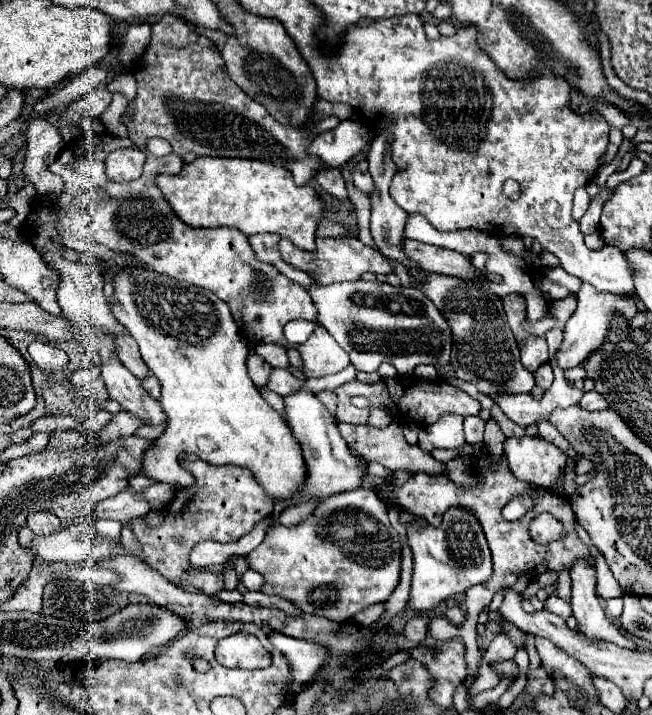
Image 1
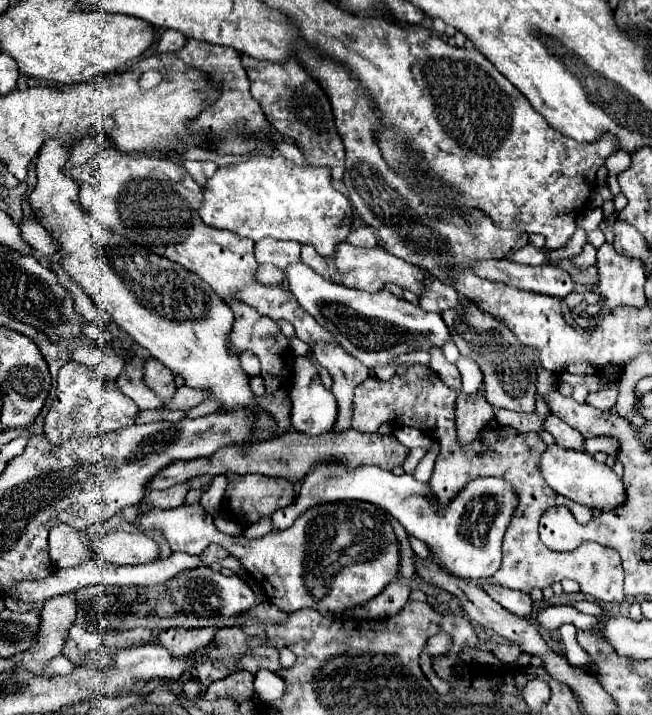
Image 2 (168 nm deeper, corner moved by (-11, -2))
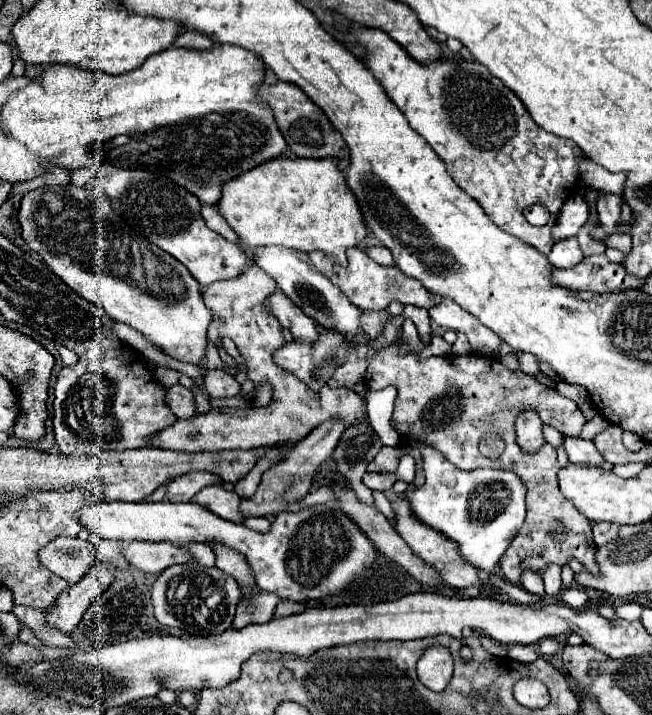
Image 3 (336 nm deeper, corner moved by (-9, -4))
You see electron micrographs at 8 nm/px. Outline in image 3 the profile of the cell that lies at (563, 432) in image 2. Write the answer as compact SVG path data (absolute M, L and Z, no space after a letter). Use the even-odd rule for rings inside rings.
M566 438L564 450L568 452L570 462L574 464L592 464L592 466L602 466L604 458L596 450L594 442L582 440L582 438Z

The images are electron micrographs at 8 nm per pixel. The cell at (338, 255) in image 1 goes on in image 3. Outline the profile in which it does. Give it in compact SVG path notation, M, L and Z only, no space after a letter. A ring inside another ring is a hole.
M350 248L346 252L348 256L348 266L340 266L336 264L332 258L326 258L322 256L322 252L310 252L310 260L312 264L334 284L338 286L350 302L354 302L360 310L374 310L374 312L380 312L384 308L388 308L388 304L392 300L398 300L402 304L412 304L412 306L418 306L418 308L430 308L434 304L440 304L440 296L428 292L418 280L414 278L408 278L406 274L402 274L398 268L390 268L390 266L380 266L376 264L372 258L368 258L368 254L364 254L362 250L358 248Z

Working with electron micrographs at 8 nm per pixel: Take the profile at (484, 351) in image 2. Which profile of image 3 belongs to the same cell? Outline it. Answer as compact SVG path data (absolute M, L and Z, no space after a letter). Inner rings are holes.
M522 412L516 418L516 438L518 446L524 452L538 452L538 448L544 444L542 436L542 420L536 412Z

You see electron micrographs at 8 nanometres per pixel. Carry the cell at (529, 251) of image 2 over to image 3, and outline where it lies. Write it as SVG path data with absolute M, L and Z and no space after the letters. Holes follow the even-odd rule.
M570 238L570 240L556 242L552 252L548 254L548 258L556 268L574 268L576 264L580 264L584 260L584 254L578 246L578 240Z

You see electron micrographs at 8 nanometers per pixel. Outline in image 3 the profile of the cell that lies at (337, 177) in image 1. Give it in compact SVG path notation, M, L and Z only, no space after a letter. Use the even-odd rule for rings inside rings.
M266 70L266 78L264 84L260 86L258 96L268 102L274 110L274 118L280 126L280 132L284 134L290 152L300 156L300 158L350 158L348 146L342 138L342 134L338 130L334 130L334 126L330 124L330 120L326 118L326 114L294 84L290 82L282 82L276 78L276 74L272 70Z

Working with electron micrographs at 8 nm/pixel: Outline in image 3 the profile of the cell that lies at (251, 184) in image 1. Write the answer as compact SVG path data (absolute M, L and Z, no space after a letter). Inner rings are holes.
M280 156L256 166L224 186L218 212L246 248L280 244L302 252L322 250L332 254L342 266L346 266L346 250L360 246L366 238L362 210L334 158L306 160Z

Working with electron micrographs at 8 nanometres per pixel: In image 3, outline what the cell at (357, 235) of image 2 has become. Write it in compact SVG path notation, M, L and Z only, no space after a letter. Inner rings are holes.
M376 246L376 248L370 248L366 252L374 262L382 264L382 266L396 266L394 264L394 258L392 258L392 252L386 248L386 246Z

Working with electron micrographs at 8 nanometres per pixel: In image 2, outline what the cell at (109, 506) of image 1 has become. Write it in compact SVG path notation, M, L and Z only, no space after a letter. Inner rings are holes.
M184 482L184 484L172 486L168 490L148 490L140 502L140 512L144 514L150 508L162 508L162 510L178 508L180 504L184 504L184 496L186 496L188 488L190 486Z

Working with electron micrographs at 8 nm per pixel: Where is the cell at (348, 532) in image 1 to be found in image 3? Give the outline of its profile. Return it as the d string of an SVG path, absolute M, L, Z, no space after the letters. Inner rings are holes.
M98 500L78 510L80 524L100 538L132 542L172 542L186 546L188 542L224 544L238 548L248 558L258 586L278 594L282 600L316 600L326 594L348 588L362 570L374 562L376 552L366 534L332 504L304 508L300 512L282 512L272 522L268 534L254 532L244 524L228 522L194 502L106 502Z

